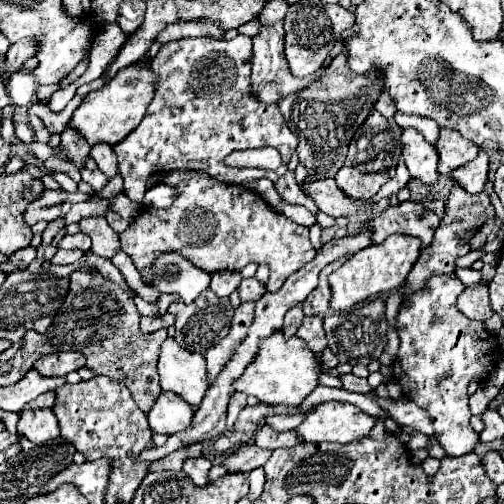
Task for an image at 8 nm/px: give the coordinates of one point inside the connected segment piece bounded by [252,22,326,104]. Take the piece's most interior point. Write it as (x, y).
(272, 80)

